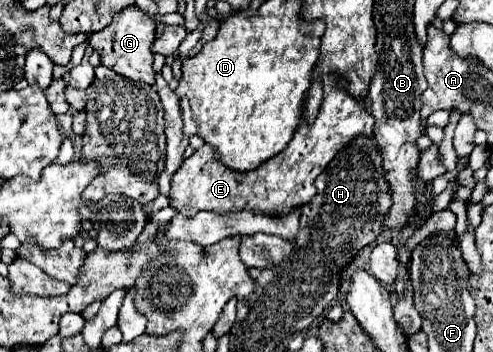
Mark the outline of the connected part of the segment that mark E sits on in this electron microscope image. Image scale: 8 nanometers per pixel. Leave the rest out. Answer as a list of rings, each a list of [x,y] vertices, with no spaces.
[[[335,73],[321,75],[321,85],[323,85],[323,101],[319,107],[319,113],[313,123],[305,119],[305,109],[303,109],[303,119],[289,141],[289,145],[275,157],[267,159],[253,171],[233,171],[225,167],[219,159],[215,159],[215,149],[209,147],[207,143],[199,147],[191,157],[183,161],[179,171],[173,175],[171,181],[171,205],[181,213],[181,215],[193,215],[195,211],[215,211],[215,213],[227,213],[227,211],[291,211],[291,207],[305,205],[309,203],[315,195],[315,179],[325,171],[325,167],[333,161],[333,157],[349,145],[353,139],[365,135],[371,137],[371,129],[375,125],[375,119],[371,113],[367,113],[367,101],[359,101],[349,95],[345,87],[339,85],[339,79]]]

